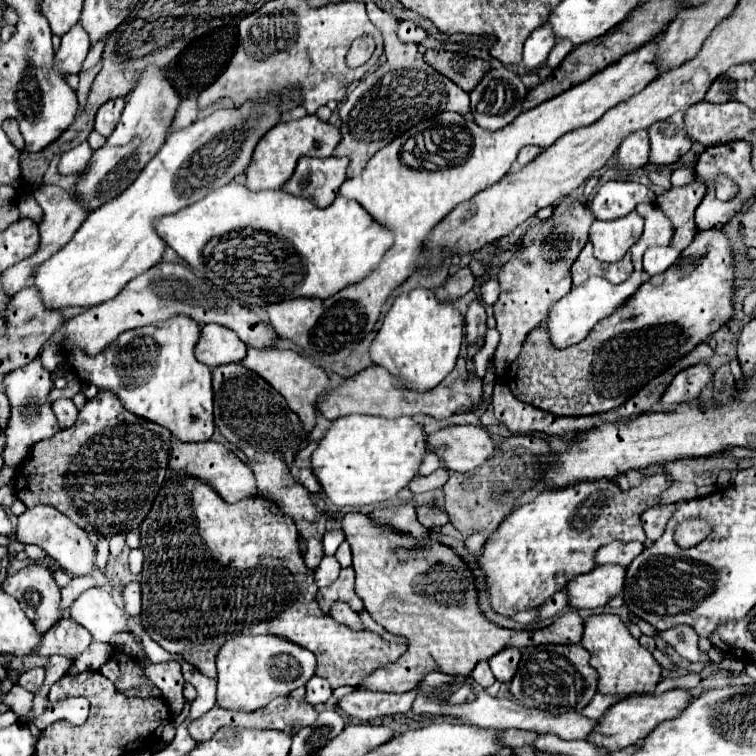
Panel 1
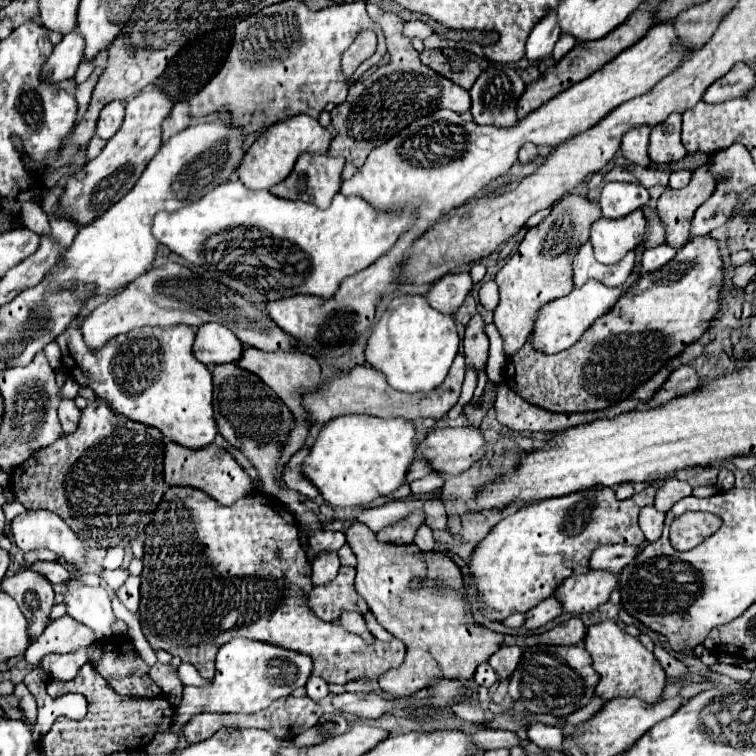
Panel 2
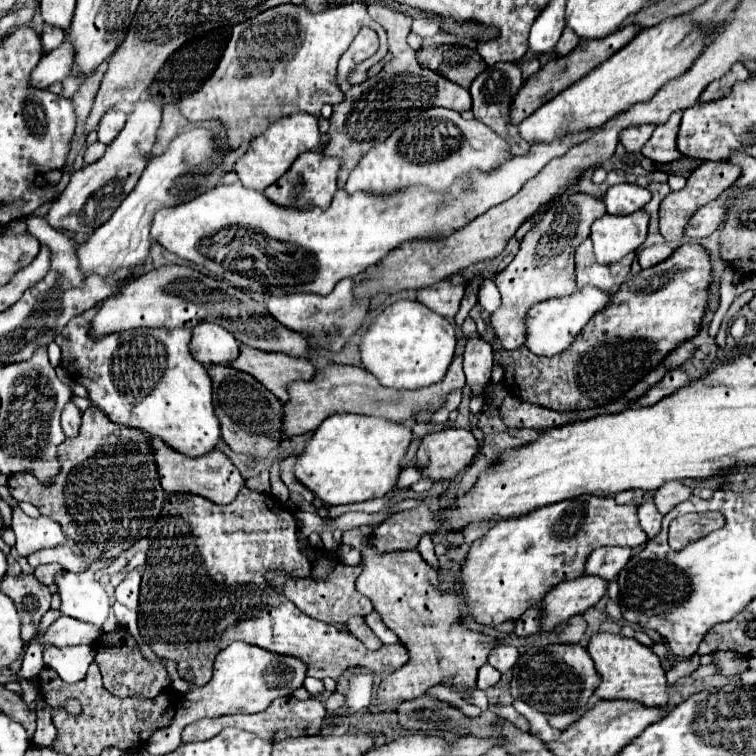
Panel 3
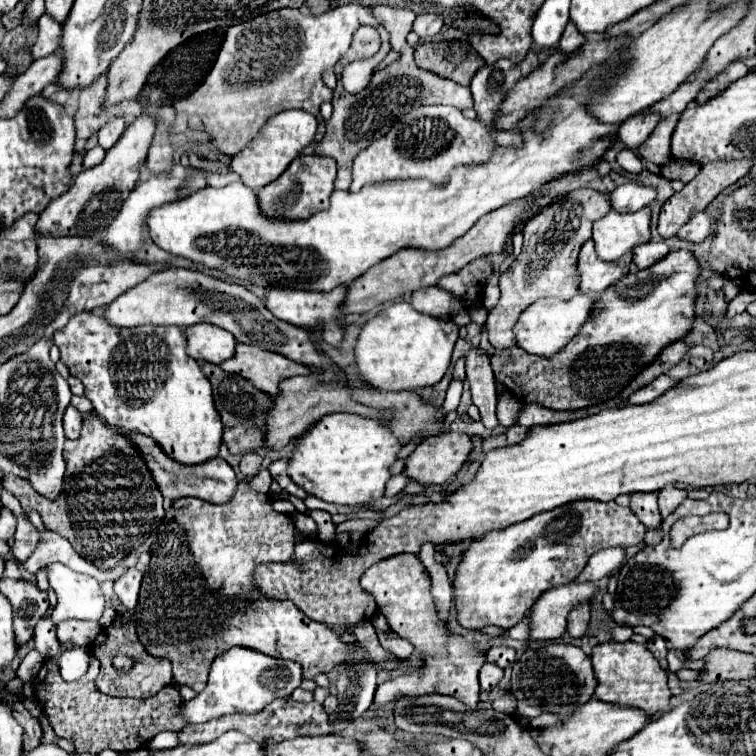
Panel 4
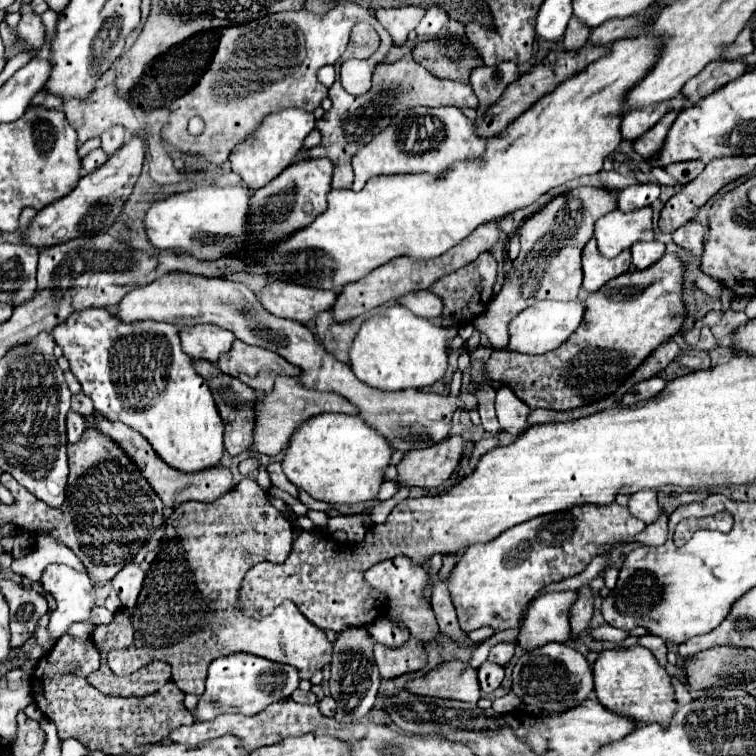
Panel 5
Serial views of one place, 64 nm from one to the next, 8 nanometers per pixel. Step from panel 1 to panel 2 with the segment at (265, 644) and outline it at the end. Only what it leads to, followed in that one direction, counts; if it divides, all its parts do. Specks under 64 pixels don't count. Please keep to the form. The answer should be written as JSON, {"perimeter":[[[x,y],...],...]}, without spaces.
{"perimeter":[[[232,638],[218,650],[216,656],[216,676],[212,684],[204,690],[194,686],[184,686],[184,696],[176,708],[176,716],[168,730],[158,732],[154,740],[144,748],[148,754],[166,754],[172,752],[180,738],[180,728],[200,712],[260,712],[268,708],[276,698],[292,694],[296,688],[306,686],[306,680],[312,672],[312,660],[298,652],[288,652],[282,648],[272,648],[272,644],[260,644],[244,638]]]}

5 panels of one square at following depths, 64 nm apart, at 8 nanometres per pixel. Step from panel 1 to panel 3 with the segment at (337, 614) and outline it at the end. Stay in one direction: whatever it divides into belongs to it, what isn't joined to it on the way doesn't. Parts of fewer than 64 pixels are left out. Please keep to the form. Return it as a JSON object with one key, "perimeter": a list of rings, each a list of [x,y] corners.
{"perimeter":[[[360,616],[352,618],[352,620],[346,624],[346,628],[348,628],[350,634],[354,634],[366,648],[370,648],[370,650],[378,650],[378,648],[380,648],[378,636],[370,630],[370,626],[364,622],[364,618],[360,618]]]}

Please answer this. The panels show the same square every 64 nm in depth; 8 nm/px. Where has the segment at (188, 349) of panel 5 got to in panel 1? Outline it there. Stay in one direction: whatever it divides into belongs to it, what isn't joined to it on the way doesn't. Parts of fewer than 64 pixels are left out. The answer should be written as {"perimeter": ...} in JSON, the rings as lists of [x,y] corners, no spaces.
{"perimeter":[[[204,324],[200,330],[200,340],[196,344],[196,358],[208,368],[216,368],[228,362],[240,362],[246,356],[246,344],[220,324]]]}

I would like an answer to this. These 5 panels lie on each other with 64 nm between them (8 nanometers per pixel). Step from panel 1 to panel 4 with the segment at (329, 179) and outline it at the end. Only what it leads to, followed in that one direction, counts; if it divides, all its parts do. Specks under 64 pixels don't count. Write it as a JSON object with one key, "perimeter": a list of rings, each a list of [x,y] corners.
{"perimeter":[[[298,156],[280,178],[258,190],[258,204],[264,216],[274,216],[278,220],[306,220],[330,204],[330,194],[334,190],[336,162],[326,156]]]}

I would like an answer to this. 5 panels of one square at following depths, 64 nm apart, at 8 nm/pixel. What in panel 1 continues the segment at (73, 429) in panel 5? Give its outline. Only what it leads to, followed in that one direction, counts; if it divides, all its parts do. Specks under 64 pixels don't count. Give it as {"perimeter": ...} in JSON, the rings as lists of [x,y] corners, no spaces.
{"perimeter":[[[56,400],[54,402],[54,414],[60,422],[60,428],[70,428],[78,418],[78,408],[72,400]]]}

